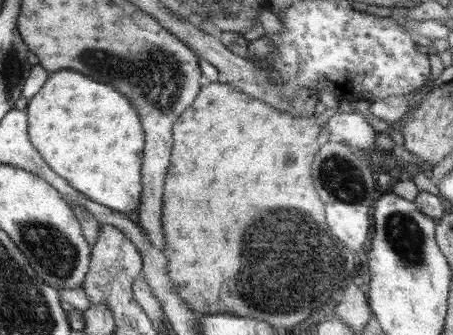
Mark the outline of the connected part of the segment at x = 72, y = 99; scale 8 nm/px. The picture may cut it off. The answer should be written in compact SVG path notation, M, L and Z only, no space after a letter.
M66 69L50 72L42 89L29 100L25 111L29 118L29 139L46 163L61 175L74 189L88 199L117 212L133 216L141 205L143 126L130 101L110 85L102 85L82 73Z

